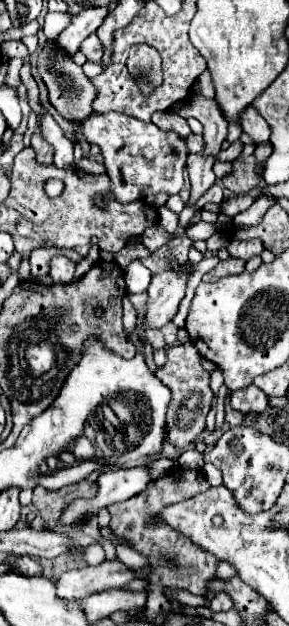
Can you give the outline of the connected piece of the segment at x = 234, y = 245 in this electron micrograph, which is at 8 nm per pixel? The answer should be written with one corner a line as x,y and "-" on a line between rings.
254,238
254,240
232,240
228,244
228,252
230,256
236,256
236,258
242,258
242,260
248,260
256,254
262,254
264,250
264,242
260,238

